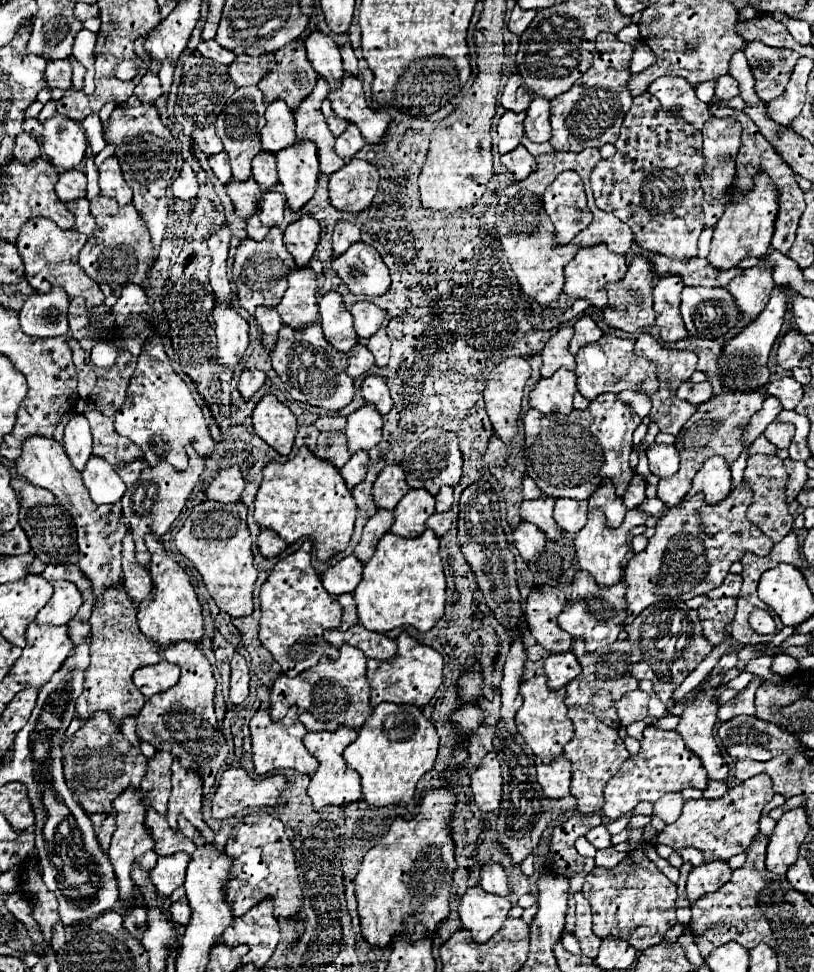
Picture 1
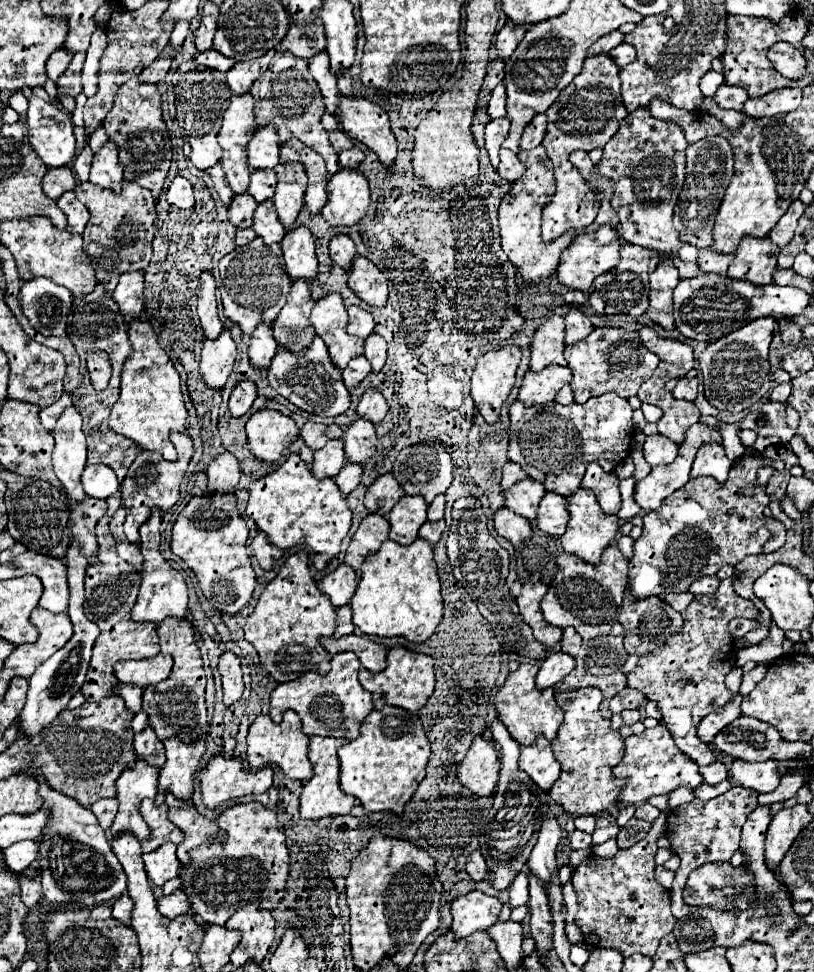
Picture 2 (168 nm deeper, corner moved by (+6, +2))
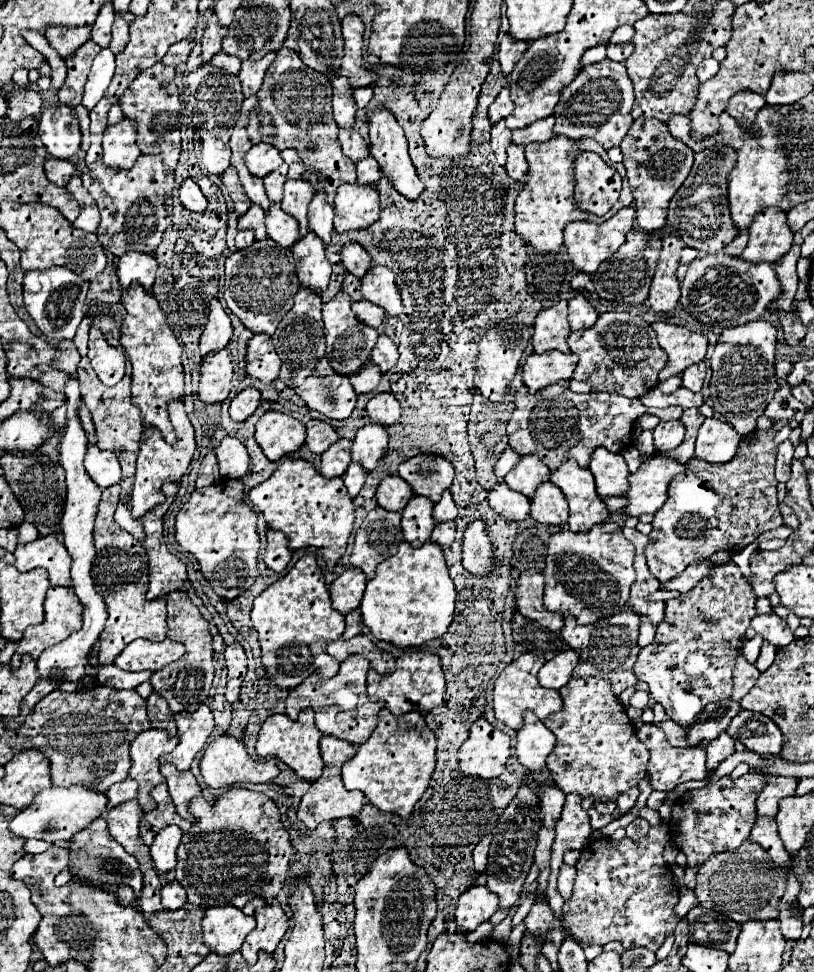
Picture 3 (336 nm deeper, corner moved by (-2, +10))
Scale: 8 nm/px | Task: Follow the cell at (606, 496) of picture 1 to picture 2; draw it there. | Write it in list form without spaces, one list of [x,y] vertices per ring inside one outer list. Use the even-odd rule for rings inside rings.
[[[591,462],[581,482],[583,488],[595,492],[599,506],[607,514],[617,514],[621,508],[621,494],[619,494],[619,480],[615,472],[605,472],[599,464]]]

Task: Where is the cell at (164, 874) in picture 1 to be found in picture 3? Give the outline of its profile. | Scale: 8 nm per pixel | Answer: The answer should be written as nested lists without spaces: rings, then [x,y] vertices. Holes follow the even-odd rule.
[[[167,826],[159,830],[155,842],[151,844],[151,858],[155,868],[161,872],[169,872],[177,866],[177,848],[181,844],[183,832],[177,826]]]

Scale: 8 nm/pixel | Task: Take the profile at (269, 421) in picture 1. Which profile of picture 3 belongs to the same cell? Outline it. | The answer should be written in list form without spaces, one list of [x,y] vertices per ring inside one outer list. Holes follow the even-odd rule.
[[[269,410],[255,426],[255,440],[269,460],[281,460],[305,442],[305,426],[285,412]]]

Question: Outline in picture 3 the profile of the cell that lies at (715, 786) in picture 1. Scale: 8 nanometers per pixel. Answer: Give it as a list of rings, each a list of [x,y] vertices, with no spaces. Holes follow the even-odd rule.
[[[723,732],[719,738],[715,738],[715,740],[705,748],[705,752],[707,752],[707,768],[709,768],[709,770],[715,770],[725,758],[729,758],[729,756],[735,752],[735,742],[733,742],[731,736],[727,736],[727,734]]]

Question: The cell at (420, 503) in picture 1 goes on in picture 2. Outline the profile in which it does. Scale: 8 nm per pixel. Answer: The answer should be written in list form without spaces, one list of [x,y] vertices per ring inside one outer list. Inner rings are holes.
[[[403,496],[385,518],[391,524],[389,538],[409,546],[417,540],[419,528],[427,522],[427,502],[419,496]]]

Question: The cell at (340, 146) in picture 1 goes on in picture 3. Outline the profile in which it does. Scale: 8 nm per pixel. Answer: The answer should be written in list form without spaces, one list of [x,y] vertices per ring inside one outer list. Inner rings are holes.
[[[365,156],[355,166],[357,166],[357,182],[359,184],[377,184],[377,180],[381,176],[381,170],[379,170],[375,158]]]

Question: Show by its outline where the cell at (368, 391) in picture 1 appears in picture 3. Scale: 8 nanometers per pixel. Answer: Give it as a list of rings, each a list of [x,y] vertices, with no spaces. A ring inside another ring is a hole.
[[[381,392],[367,402],[367,414],[373,422],[387,426],[387,424],[395,424],[399,420],[401,406],[399,406],[399,402],[395,400],[393,394]]]

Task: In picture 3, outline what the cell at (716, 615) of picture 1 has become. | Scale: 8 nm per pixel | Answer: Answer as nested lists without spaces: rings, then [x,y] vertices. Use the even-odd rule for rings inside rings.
[[[735,562],[715,566],[713,574],[705,576],[687,594],[681,594],[679,598],[665,602],[665,606],[667,606],[665,620],[657,626],[655,640],[649,646],[641,648],[639,658],[633,666],[633,672],[639,680],[645,680],[649,684],[651,698],[655,702],[659,702],[665,708],[667,716],[673,722],[677,722],[679,726],[691,728],[709,702],[731,698],[731,694],[733,694],[733,668],[735,668],[735,660],[739,654],[737,644],[741,642],[745,630],[749,628],[751,618],[757,614],[755,602],[757,602],[757,598],[751,592],[749,582],[745,580],[745,576],[741,574],[741,570]]]

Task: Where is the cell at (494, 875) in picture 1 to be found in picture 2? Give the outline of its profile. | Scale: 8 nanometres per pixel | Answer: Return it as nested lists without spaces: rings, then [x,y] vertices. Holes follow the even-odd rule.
[[[479,850],[471,852],[471,858],[467,858],[465,870],[473,880],[485,880],[487,878],[487,866],[485,866],[485,860],[483,860]]]

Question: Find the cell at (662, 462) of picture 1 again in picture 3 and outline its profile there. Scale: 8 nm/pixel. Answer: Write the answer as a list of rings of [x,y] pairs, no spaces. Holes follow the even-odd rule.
[[[671,420],[671,422],[659,422],[653,430],[653,438],[655,438],[655,448],[659,452],[669,452],[675,450],[685,436],[685,426],[679,420]]]

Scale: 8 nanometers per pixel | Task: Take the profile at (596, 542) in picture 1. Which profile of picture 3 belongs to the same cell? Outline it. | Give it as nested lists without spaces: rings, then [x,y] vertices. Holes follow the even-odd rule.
[[[565,460],[563,466],[551,474],[551,482],[561,488],[569,502],[567,524],[571,532],[589,532],[595,524],[611,518],[607,504],[597,494],[593,474],[587,468],[579,468],[575,460]]]

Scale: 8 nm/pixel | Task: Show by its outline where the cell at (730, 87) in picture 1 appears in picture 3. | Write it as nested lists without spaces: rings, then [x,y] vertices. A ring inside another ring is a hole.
[[[741,90],[729,98],[725,112],[737,118],[743,124],[743,128],[749,128],[749,124],[755,118],[755,112],[763,106],[765,106],[765,98],[761,94],[751,90]]]

